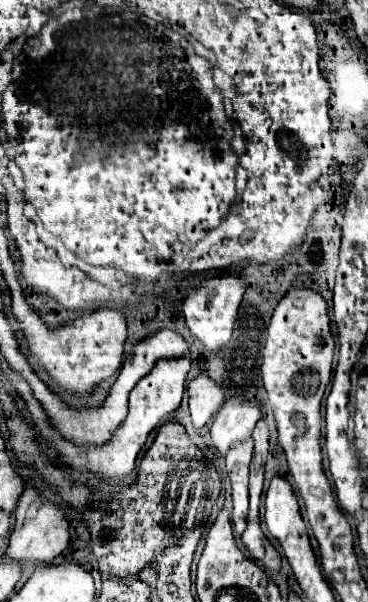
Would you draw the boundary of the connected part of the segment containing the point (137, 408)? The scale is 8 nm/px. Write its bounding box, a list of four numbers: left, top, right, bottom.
[58,356,190,484]

